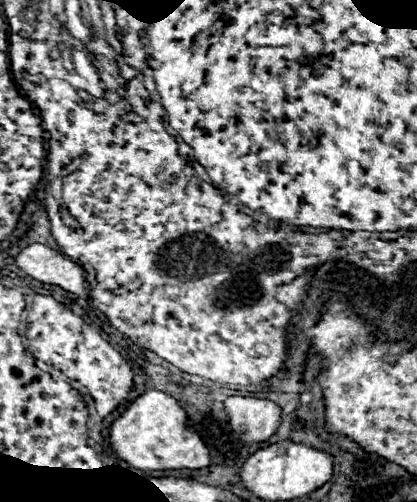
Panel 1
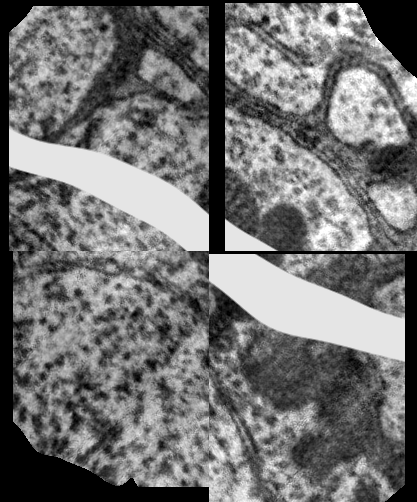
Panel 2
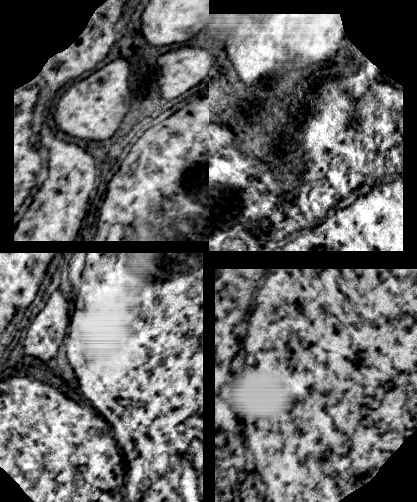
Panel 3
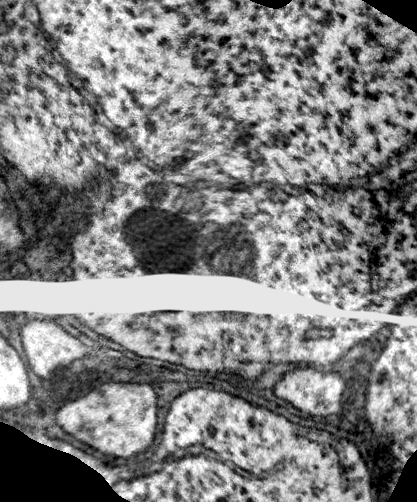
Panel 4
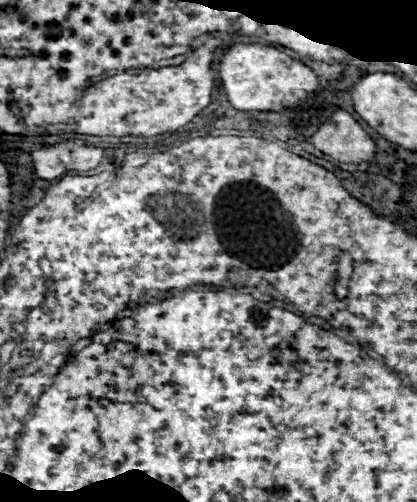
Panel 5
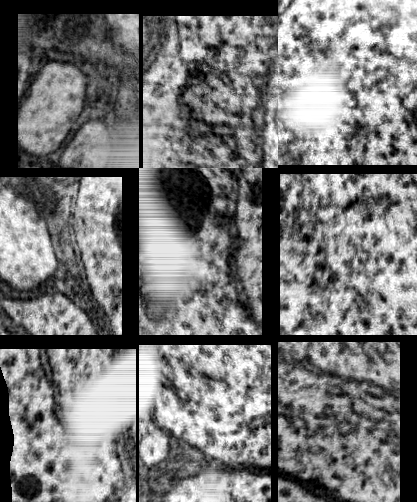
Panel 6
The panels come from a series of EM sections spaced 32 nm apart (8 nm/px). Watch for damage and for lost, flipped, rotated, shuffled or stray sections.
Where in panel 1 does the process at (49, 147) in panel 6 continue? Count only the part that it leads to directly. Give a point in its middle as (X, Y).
(285, 469)

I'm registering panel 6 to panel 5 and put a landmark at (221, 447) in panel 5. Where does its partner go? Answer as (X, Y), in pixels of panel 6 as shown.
(394, 191)

